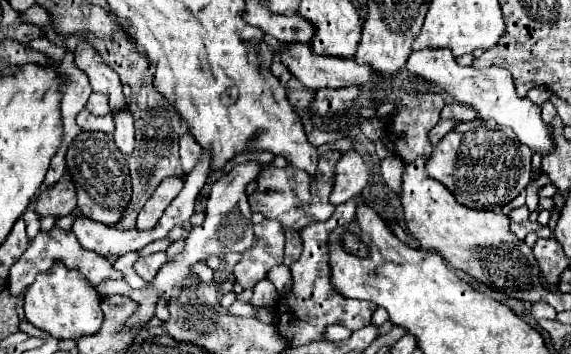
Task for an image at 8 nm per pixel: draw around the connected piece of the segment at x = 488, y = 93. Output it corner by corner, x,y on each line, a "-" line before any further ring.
425,48
419,52
411,52
407,58
407,70
411,74
417,74
421,78
427,78
439,84
457,102
475,108
483,120
495,120
499,126
511,128
517,134
517,138
523,144
527,144
533,152
547,154
555,150
555,144
547,132
547,126
541,120
541,108
529,102
529,98
519,98
515,94
515,86
513,86
513,78
509,70
499,66
491,66
485,70
477,70
473,66
459,66
451,50
445,50
445,48
439,48
439,50

